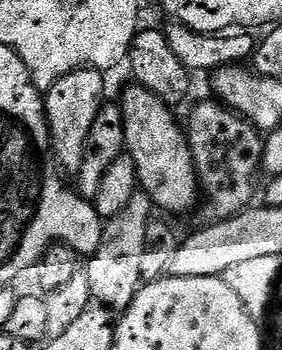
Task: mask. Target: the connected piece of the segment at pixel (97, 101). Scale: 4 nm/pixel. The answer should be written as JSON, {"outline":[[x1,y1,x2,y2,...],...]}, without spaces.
{"outline":[[83,67,63,76,49,91,44,92,45,119,49,123,49,146,56,166,66,176,76,177,79,165,83,165,83,149,87,145,87,133,103,105,101,94,105,91,105,79,100,70]]}

